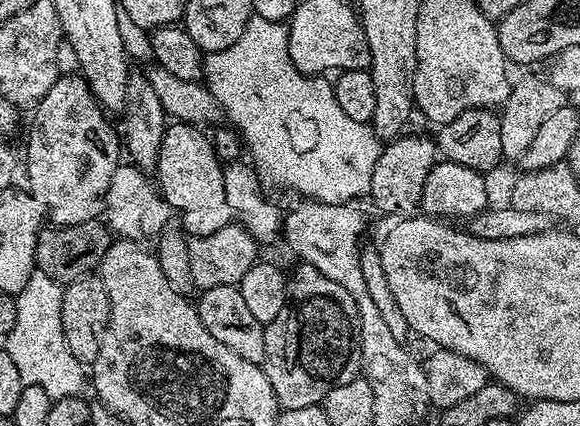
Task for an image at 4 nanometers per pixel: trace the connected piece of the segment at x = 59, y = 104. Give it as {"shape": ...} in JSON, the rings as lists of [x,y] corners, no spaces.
{"shape":[[[62,75],[54,83],[54,87],[50,87],[50,91],[46,91],[46,95],[40,100],[36,106],[34,106],[34,112],[36,113],[32,117],[32,126],[28,129],[28,182],[26,182],[26,188],[29,193],[32,194],[32,198],[40,205],[43,216],[48,217],[53,226],[57,225],[77,225],[78,223],[86,223],[93,220],[97,216],[98,210],[101,208],[104,200],[104,192],[110,187],[110,179],[114,175],[116,166],[121,164],[122,161],[122,137],[114,126],[108,122],[109,114],[105,110],[101,109],[98,102],[96,102],[96,96],[93,95],[90,87],[84,78],[79,75]]]}

